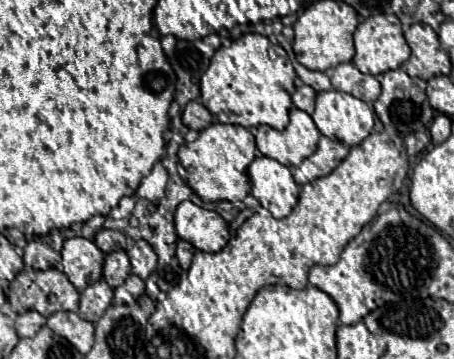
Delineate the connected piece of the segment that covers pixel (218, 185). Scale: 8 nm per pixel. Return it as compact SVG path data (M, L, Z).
M211 124L199 132L195 142L185 142L179 148L179 162L187 168L187 184L203 202L243 200L251 192L247 168L255 158L255 138L243 126Z

